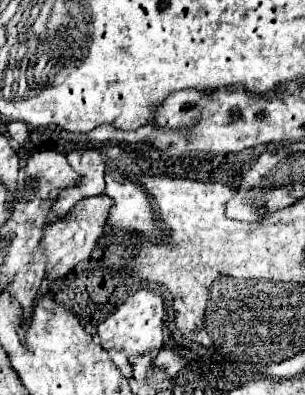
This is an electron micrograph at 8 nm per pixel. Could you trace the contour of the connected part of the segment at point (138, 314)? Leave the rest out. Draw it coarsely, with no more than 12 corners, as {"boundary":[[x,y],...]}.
{"boundary":[[146,289],[98,325],[110,359],[132,377],[130,355],[164,345],[164,301]]}

